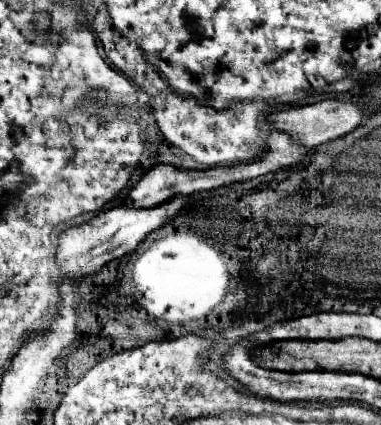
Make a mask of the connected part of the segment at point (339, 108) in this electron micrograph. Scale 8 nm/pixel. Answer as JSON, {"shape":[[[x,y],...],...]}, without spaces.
{"shape":[[[327,99],[327,101],[319,101],[313,105],[305,105],[305,107],[297,107],[297,109],[287,109],[287,111],[277,111],[273,115],[269,115],[269,121],[275,123],[277,129],[289,133],[291,137],[295,137],[297,141],[301,141],[305,147],[317,147],[321,143],[339,139],[347,133],[351,133],[353,129],[357,129],[363,121],[363,111],[349,103],[349,101],[339,101],[339,99]]]}

